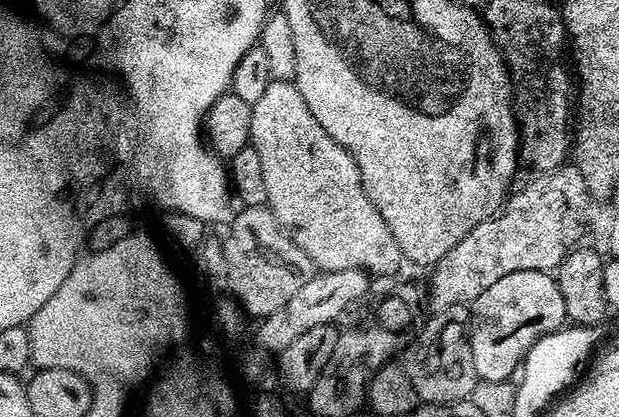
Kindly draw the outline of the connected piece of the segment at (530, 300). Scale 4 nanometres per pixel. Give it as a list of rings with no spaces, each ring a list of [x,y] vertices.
[[[512,272],[512,276],[496,280],[472,306],[472,345],[479,379],[484,382],[513,379],[533,345],[546,334],[563,329],[566,321],[564,296],[553,273]]]

